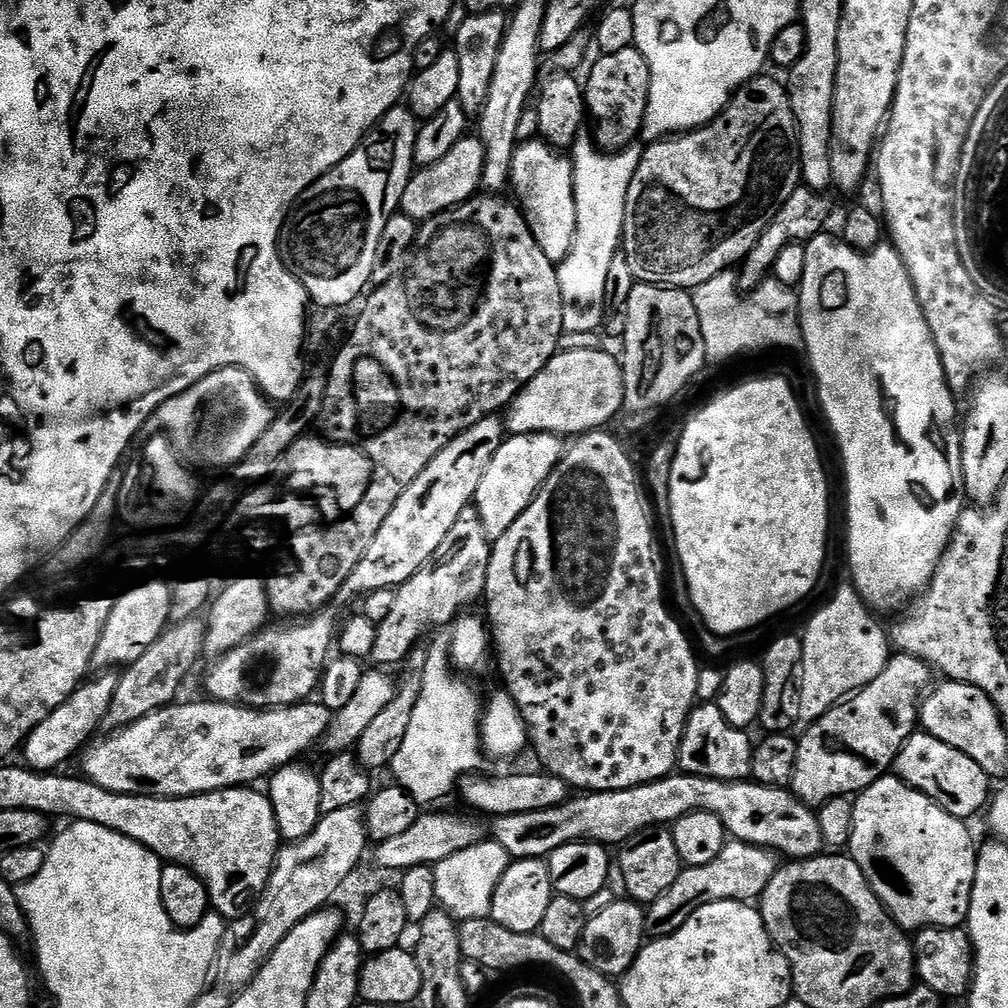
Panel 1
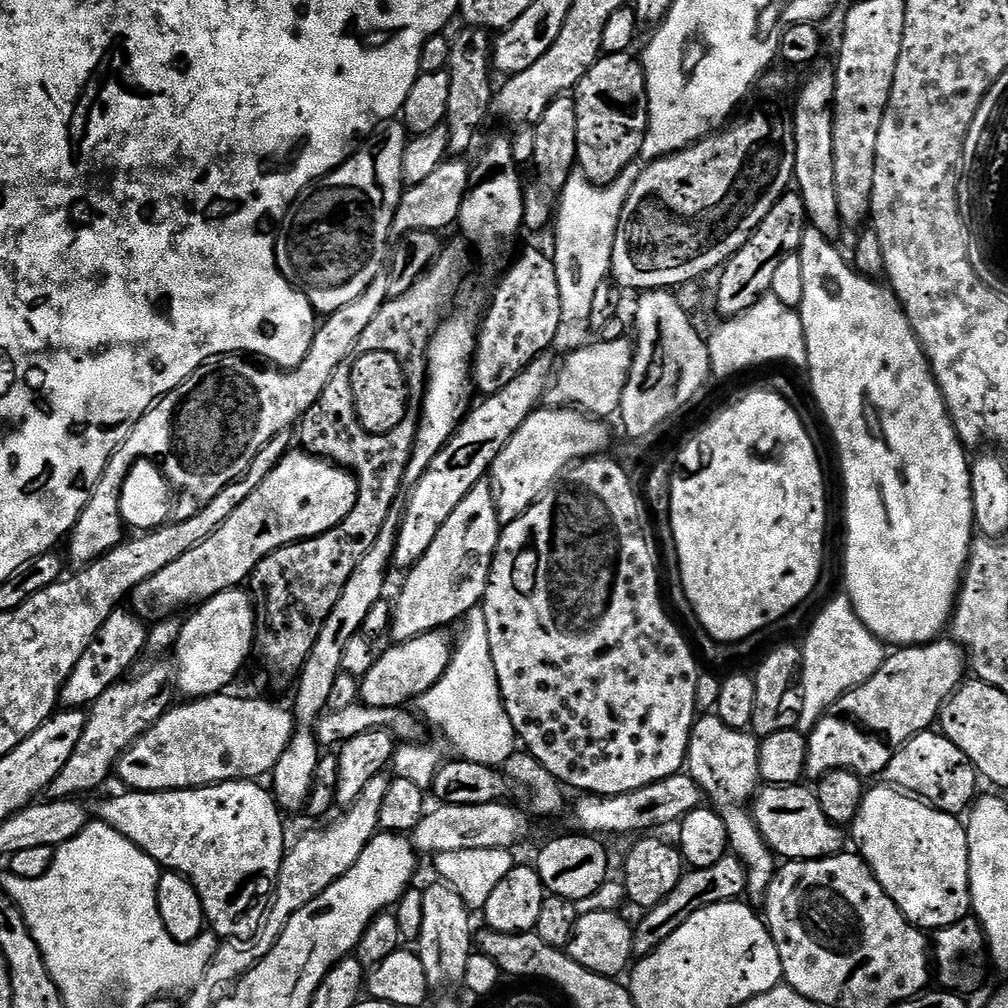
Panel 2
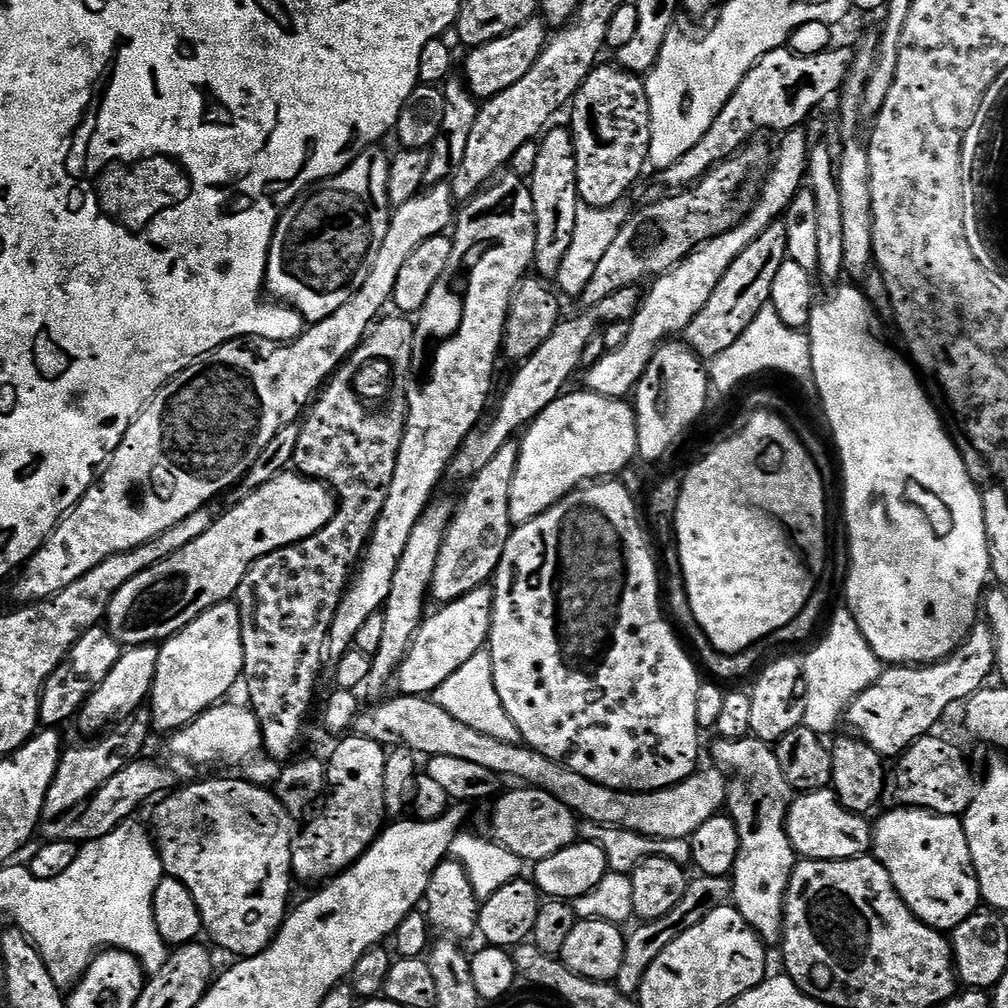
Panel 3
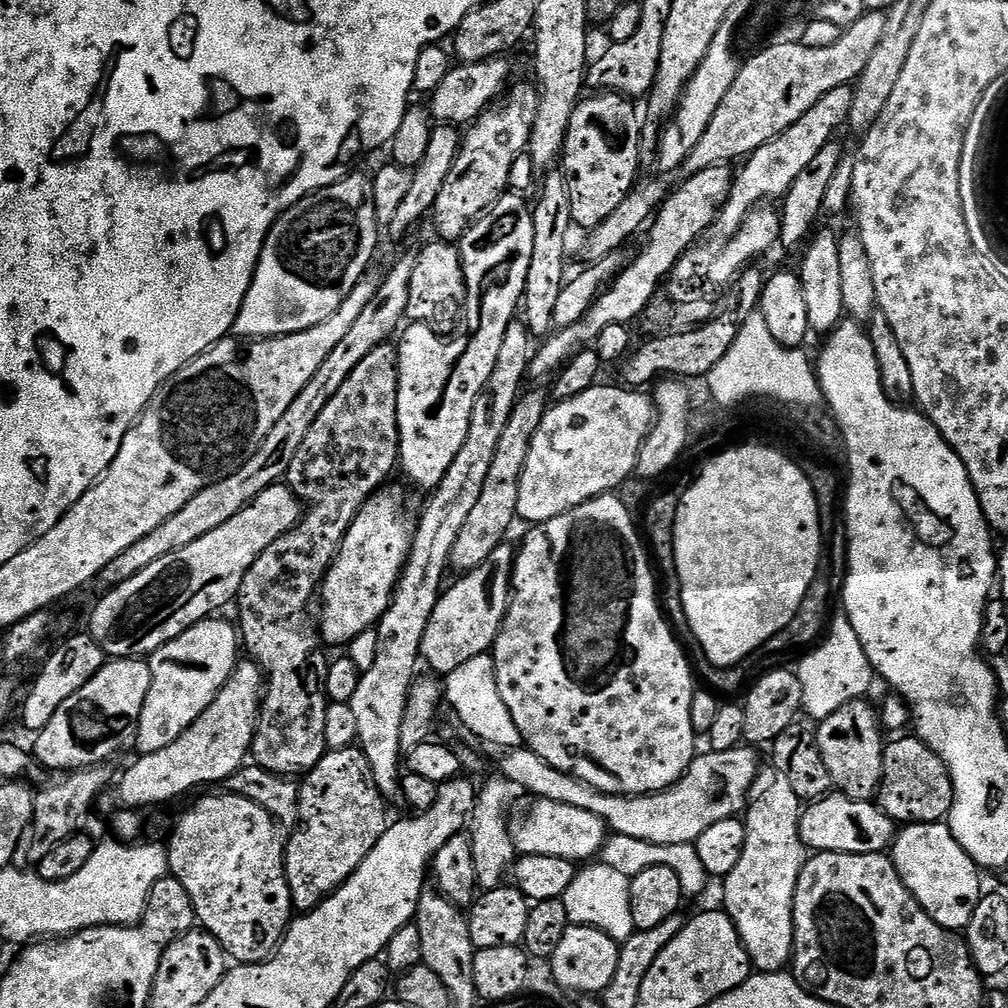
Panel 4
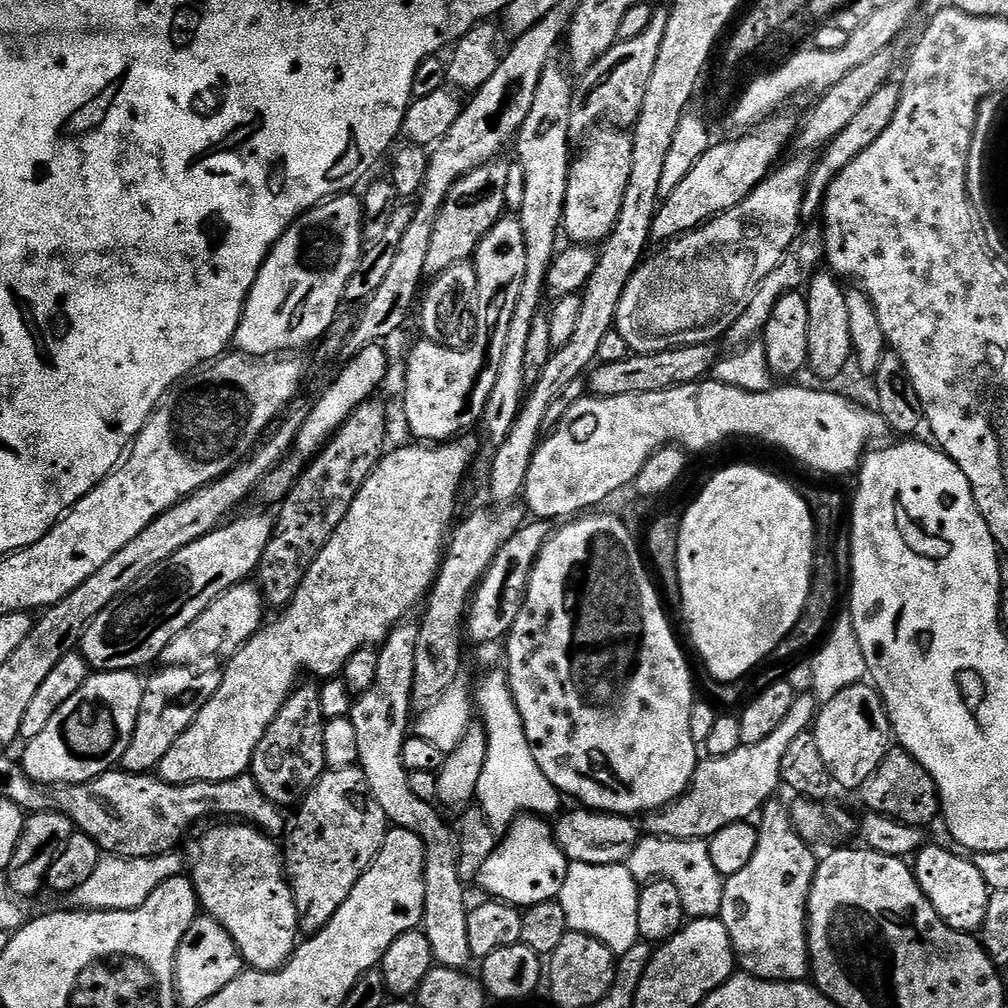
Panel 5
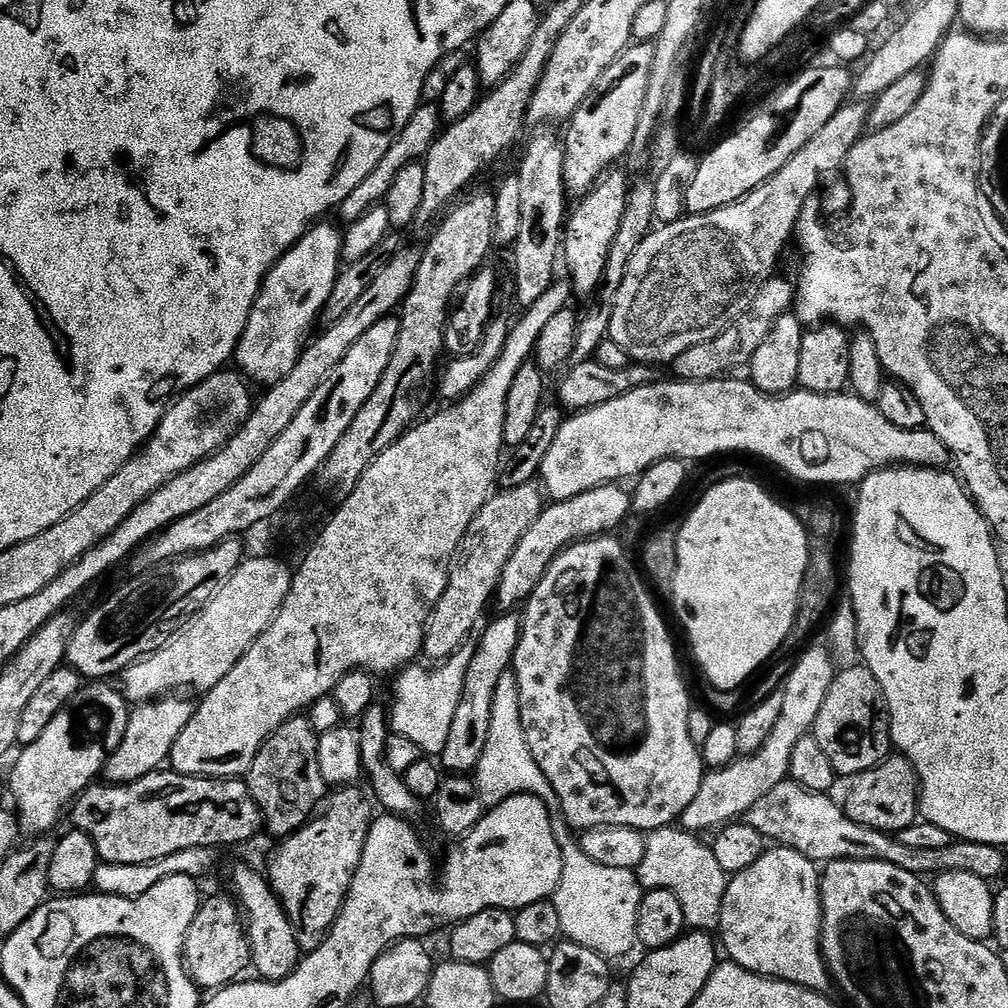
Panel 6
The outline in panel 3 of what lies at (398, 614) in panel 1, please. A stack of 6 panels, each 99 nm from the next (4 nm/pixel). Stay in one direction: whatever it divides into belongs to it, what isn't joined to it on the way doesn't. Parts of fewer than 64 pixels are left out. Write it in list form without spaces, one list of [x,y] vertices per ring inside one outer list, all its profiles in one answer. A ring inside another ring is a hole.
[[[515,439],[508,440],[494,458],[490,458],[487,466],[482,466],[478,474],[471,477],[468,494],[461,502],[460,508],[455,509],[450,526],[444,535],[442,550],[438,554],[438,566],[434,566],[434,578],[432,579],[432,591],[430,593],[437,605],[443,606],[462,598],[462,594],[470,594],[470,590],[483,588],[495,577],[496,567],[502,558],[502,550],[506,550],[506,542],[510,538],[514,527],[510,518],[510,486],[514,482],[514,470],[518,466],[518,454],[520,445]]]

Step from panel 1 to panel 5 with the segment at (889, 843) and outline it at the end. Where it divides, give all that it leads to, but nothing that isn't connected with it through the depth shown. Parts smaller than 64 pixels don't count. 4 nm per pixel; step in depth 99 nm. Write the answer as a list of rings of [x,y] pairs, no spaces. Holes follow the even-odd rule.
[[[931,844],[921,848],[914,857],[916,881],[918,886],[922,886],[922,894],[930,898],[930,906],[934,906],[934,910],[938,910],[940,917],[954,930],[979,933],[986,918],[986,902],[990,890],[982,874],[978,874],[978,866],[974,866],[971,859],[959,851],[951,852],[948,848]]]

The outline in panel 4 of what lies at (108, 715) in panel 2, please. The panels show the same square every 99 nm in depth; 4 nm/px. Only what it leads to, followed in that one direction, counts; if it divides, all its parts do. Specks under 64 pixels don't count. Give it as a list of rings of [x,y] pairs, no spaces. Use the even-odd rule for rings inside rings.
[[[105,762],[103,764],[91,764],[88,768],[78,768],[74,772],[65,772],[63,774],[57,775],[55,777],[56,781],[53,782],[53,784],[45,783],[43,787],[39,789],[41,792],[37,791],[35,795],[32,797],[32,817],[30,818],[30,822],[26,822],[26,830],[22,830],[22,838],[18,838],[18,846],[16,847],[16,852],[12,856],[12,864],[15,865],[17,868],[23,868],[27,869],[29,866],[36,866],[39,865],[40,859],[43,858],[43,856],[46,854],[46,850],[48,848],[53,848],[58,844],[58,842],[62,842],[67,836],[75,836],[77,835],[78,829],[76,828],[80,824],[80,819],[83,818],[84,815],[87,814],[88,811],[92,808],[92,803],[96,800],[96,792],[100,792],[103,790],[104,787],[111,785],[114,780],[114,772],[112,776],[112,767],[113,765],[111,763]]]

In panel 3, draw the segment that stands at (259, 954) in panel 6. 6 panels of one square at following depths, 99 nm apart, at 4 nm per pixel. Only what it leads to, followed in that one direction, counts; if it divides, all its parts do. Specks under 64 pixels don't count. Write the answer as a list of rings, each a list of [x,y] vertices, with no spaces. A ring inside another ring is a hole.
[[[204,780],[182,788],[159,801],[161,804],[150,823],[160,861],[164,863],[164,875],[174,877],[190,890],[200,911],[204,932],[212,935],[218,947],[233,952],[236,958],[257,956],[276,939],[290,911],[288,895],[294,885],[294,836],[288,833],[289,814],[271,791],[266,792],[248,780]]]

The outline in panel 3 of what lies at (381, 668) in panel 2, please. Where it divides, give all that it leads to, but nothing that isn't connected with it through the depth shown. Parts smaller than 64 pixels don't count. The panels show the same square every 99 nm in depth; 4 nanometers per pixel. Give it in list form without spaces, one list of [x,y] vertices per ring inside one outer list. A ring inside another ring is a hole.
[[[485,586],[470,590],[470,594],[462,594],[462,598],[437,607],[435,610],[437,612],[433,616],[431,613],[421,624],[416,636],[412,639],[412,645],[406,658],[396,671],[394,688],[401,696],[428,696],[435,693],[436,688],[442,686],[442,682],[446,682],[446,678],[450,678],[450,674],[454,674],[454,670],[458,670],[458,666],[470,662],[470,658],[474,658],[474,654],[478,654],[487,645],[488,631],[492,625],[491,587]]]

